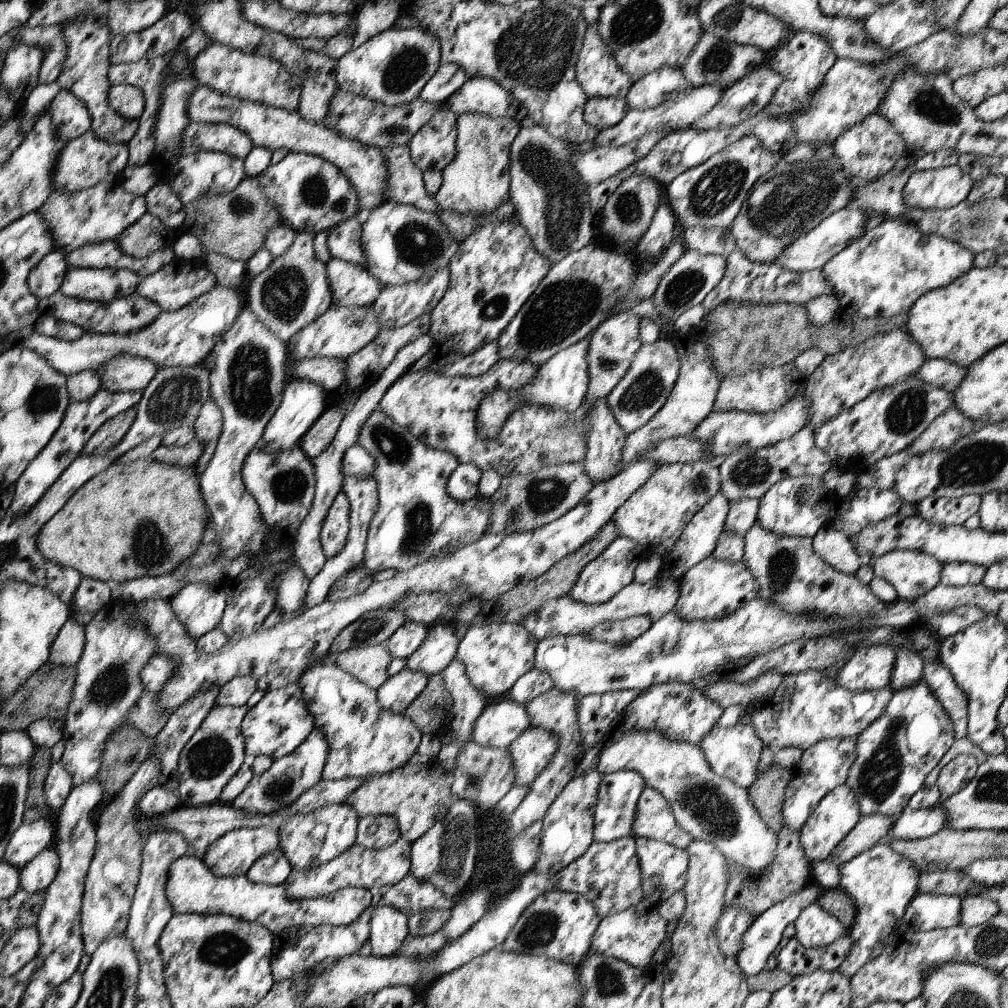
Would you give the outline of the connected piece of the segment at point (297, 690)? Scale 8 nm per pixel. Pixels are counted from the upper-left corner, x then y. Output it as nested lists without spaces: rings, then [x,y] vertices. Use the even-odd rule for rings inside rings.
[[[292,683],[265,692],[265,695],[252,707],[241,724],[245,735],[248,758],[266,755],[278,760],[292,754],[315,728],[314,717],[304,700],[302,687]]]

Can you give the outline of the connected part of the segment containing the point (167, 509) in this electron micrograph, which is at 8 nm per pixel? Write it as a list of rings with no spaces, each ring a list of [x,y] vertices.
[[[148,457],[112,464],[93,476],[41,529],[38,546],[47,559],[77,569],[82,578],[115,585],[142,577],[161,577],[174,572],[199,550],[210,516],[195,466],[179,467]]]

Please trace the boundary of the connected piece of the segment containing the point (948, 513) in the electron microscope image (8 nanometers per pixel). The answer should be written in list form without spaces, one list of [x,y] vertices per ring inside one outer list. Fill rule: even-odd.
[[[966,495],[957,499],[923,498],[916,504],[917,514],[928,522],[941,525],[963,525],[970,516],[978,513],[982,497]]]

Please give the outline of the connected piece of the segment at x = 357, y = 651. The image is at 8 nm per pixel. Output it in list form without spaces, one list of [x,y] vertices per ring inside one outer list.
[[[383,643],[351,648],[336,656],[338,666],[376,690],[389,677],[387,670],[392,659],[390,651]]]

